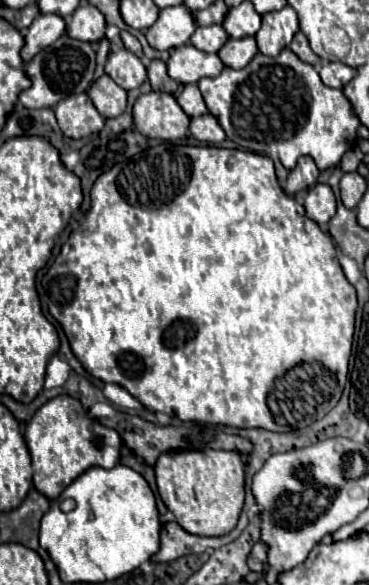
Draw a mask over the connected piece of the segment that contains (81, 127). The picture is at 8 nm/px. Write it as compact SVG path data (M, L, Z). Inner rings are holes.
M74 94L70 98L64 98L58 102L54 114L62 132L74 140L96 134L104 126L104 118L98 114L88 94Z

